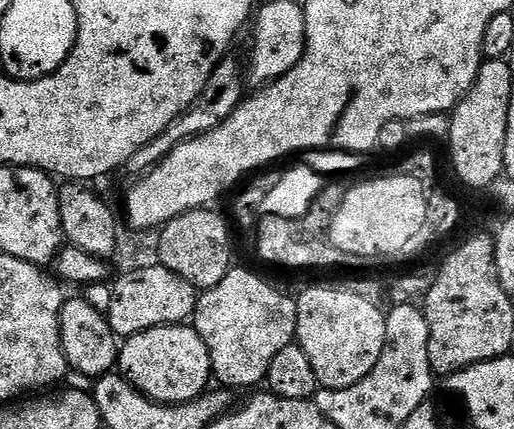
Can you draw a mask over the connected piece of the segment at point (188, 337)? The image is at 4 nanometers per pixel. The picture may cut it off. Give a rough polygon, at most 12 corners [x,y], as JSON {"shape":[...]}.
{"shape":[[191,324],[158,326],[119,347],[117,370],[167,406],[213,382]]}

